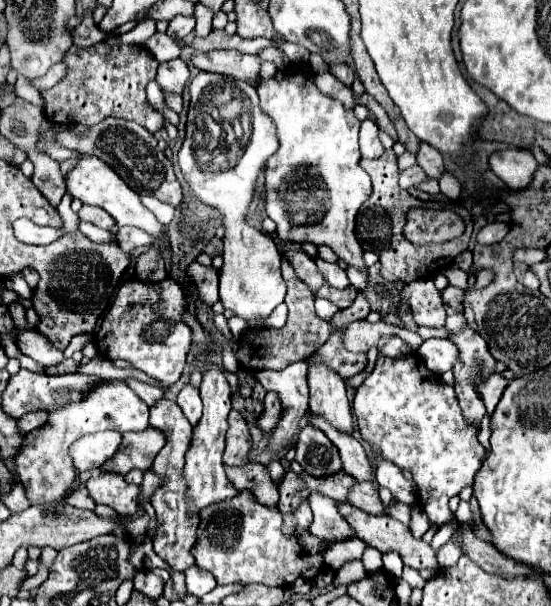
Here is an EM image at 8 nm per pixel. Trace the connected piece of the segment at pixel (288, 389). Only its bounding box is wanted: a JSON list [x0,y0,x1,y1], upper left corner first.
[258,360,308,450]

